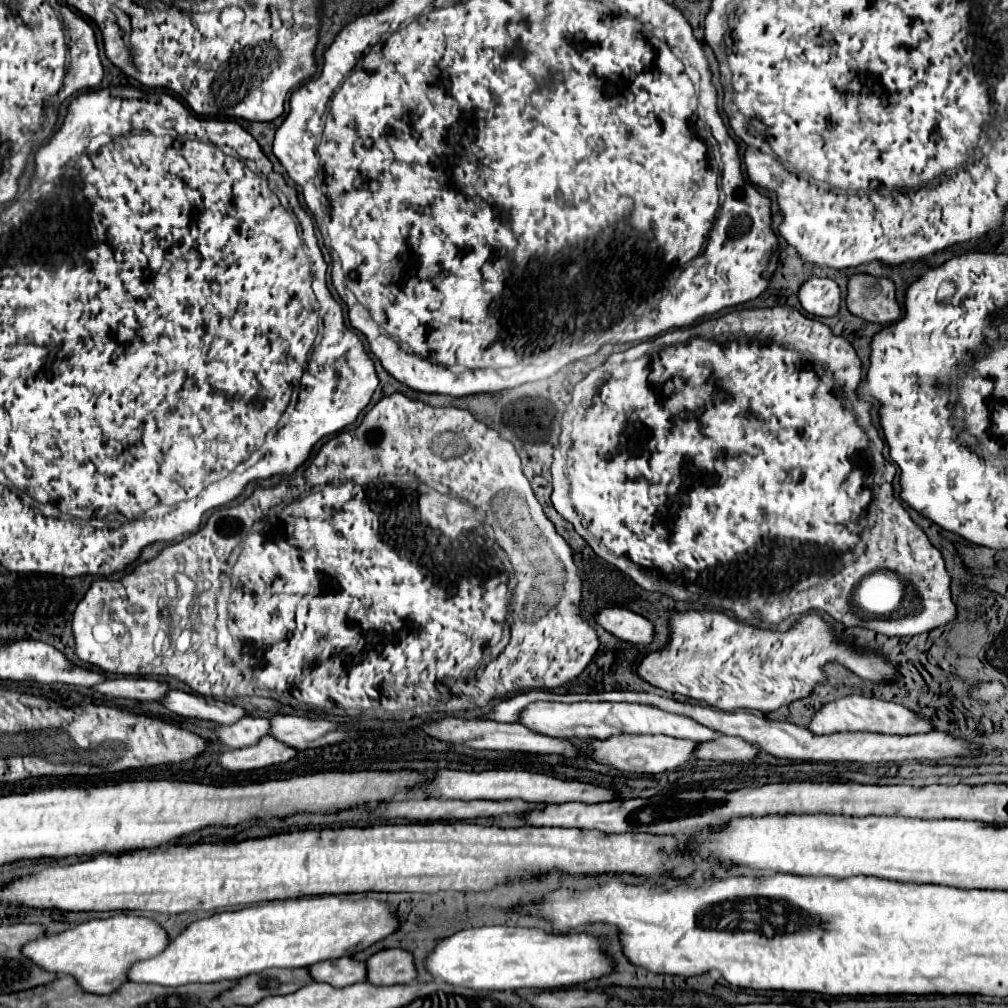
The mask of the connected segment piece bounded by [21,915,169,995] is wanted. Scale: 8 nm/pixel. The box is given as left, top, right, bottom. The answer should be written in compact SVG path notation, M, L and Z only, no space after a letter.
M113 915L107 919L91 919L57 935L45 935L29 941L21 953L35 961L41 969L55 975L71 975L81 989L95 995L107 995L127 981L131 963L155 957L167 945L167 933L151 919L137 915Z

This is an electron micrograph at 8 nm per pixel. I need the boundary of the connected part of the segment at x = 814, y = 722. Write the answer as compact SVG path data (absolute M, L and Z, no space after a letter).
M845 695L837 701L825 703L809 721L807 729L815 735L827 735L827 733L841 733L841 731L871 731L871 733L887 733L887 735L913 735L913 733L929 733L931 725L917 717L913 711L903 709L897 703L881 701L875 697L863 697L863 695Z

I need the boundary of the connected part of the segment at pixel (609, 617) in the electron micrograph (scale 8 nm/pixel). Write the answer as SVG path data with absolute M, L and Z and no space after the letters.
M621 607L603 609L601 613L597 613L595 619L603 629L633 645L651 645L655 639L653 623L629 609Z

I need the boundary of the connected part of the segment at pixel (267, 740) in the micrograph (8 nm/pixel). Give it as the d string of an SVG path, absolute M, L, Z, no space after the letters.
M265 735L255 745L219 753L217 763L225 771L251 771L251 769L263 769L275 763L285 763L293 755L295 755L295 749Z

